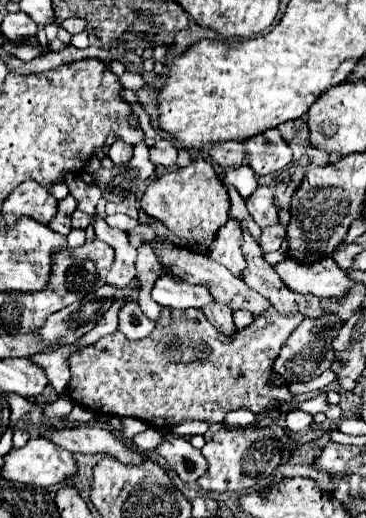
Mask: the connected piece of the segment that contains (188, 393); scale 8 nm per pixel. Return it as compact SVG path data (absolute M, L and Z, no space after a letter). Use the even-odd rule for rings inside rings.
M164 307L160 311L160 317L156 321L154 331L138 341L128 341L120 331L106 335L98 339L92 345L86 345L78 351L74 351L68 357L70 367L70 383L68 383L68 397L102 415L130 415L138 417L142 421L148 421L152 427L162 425L176 425L182 421L210 421L220 423L224 421L226 413L236 409L248 409L254 415L266 411L274 401L292 401L294 395L288 387L272 389L268 387L270 379L270 365L280 353L280 347L286 343L288 335L304 321L302 313L282 315L274 307L266 311L266 315L254 317L254 323L238 335L232 337L218 333L208 319L202 315L200 309L188 309L188 311L172 311L170 307ZM184 345L198 345L198 359L184 363Z

